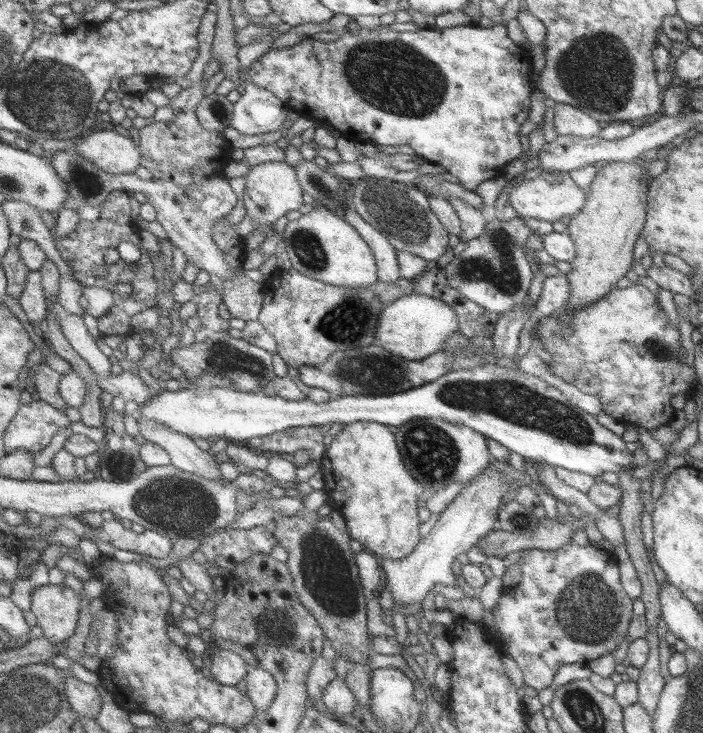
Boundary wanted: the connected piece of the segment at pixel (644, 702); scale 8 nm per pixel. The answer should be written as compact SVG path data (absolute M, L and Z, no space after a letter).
M649 628L644 638L647 640L650 652L644 666L640 668L639 677L635 680L638 687L638 700L640 706L651 716L655 715L660 693L666 683L660 672L658 660L659 637L656 629Z

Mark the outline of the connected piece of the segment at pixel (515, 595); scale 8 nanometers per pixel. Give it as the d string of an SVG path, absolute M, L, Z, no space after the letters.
M571 542L553 551L526 549L520 552L520 582L513 587L503 587L498 605L489 617L501 634L501 648L508 651L522 671L524 684L540 692L553 683L562 666L588 664L614 653L627 635L633 616L633 600L622 588L617 558L604 549L590 544L576 546Z

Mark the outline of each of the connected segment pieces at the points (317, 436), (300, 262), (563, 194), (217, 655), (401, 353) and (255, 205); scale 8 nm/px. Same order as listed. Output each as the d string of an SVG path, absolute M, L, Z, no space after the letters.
M303 426L269 437L254 438L247 441L244 446L250 446L252 450L267 455L274 453L294 454L303 450L311 460L321 463L326 452L322 439L323 435L318 427Z
M315 206L312 211L302 217L289 221L284 234L284 248L289 254L292 269L309 275L310 278L320 282L329 283L330 286L343 286L344 288L362 288L372 286L378 281L377 266L371 248L361 237L361 234L344 218L340 218L324 206Z
M552 170L542 172L535 179L525 180L523 183L514 184L512 189L508 188L510 204L516 210L518 217L537 218L546 222L556 222L564 216L571 217L584 208L586 202L585 189L578 186L571 178L568 172L558 172Z
M216 648L212 657L212 673L226 686L238 686L249 676L251 664L237 652Z
M410 293L384 305L379 316L373 345L406 361L423 360L438 353L448 338L460 334L454 309L442 300L424 294Z
M286 161L265 162L251 168L245 176L244 202L246 206L246 217L238 224L237 229L242 237L250 236L253 230L264 225L277 224L280 218L289 216L294 210L302 206L302 190L299 180L296 180L296 168L290 166Z

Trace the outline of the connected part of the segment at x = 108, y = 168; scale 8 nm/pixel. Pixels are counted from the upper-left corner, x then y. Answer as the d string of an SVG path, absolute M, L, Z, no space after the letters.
M115 130L92 133L76 144L76 150L110 174L134 174L143 161L141 145Z

